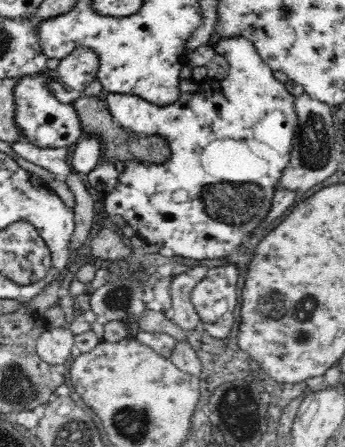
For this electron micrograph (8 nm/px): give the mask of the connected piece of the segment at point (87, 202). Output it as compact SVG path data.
M72 172L65 178L70 190L75 197L74 219L75 228L71 240L69 240L69 249L76 252L83 242L85 242L89 231L93 225L93 205L96 197L94 197L87 186L83 183L79 173Z

